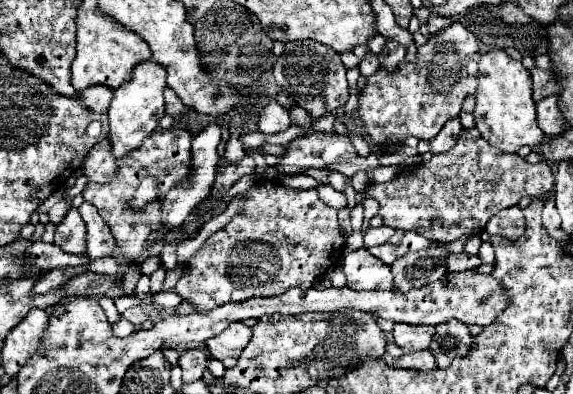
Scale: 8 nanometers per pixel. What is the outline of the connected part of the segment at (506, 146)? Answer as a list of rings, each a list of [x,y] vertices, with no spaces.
[[[498,49],[480,57],[474,119],[476,129],[482,133],[482,137],[504,153],[516,153],[522,145],[536,147],[544,137],[542,129],[536,123],[536,105],[532,99],[530,73],[506,51]]]

